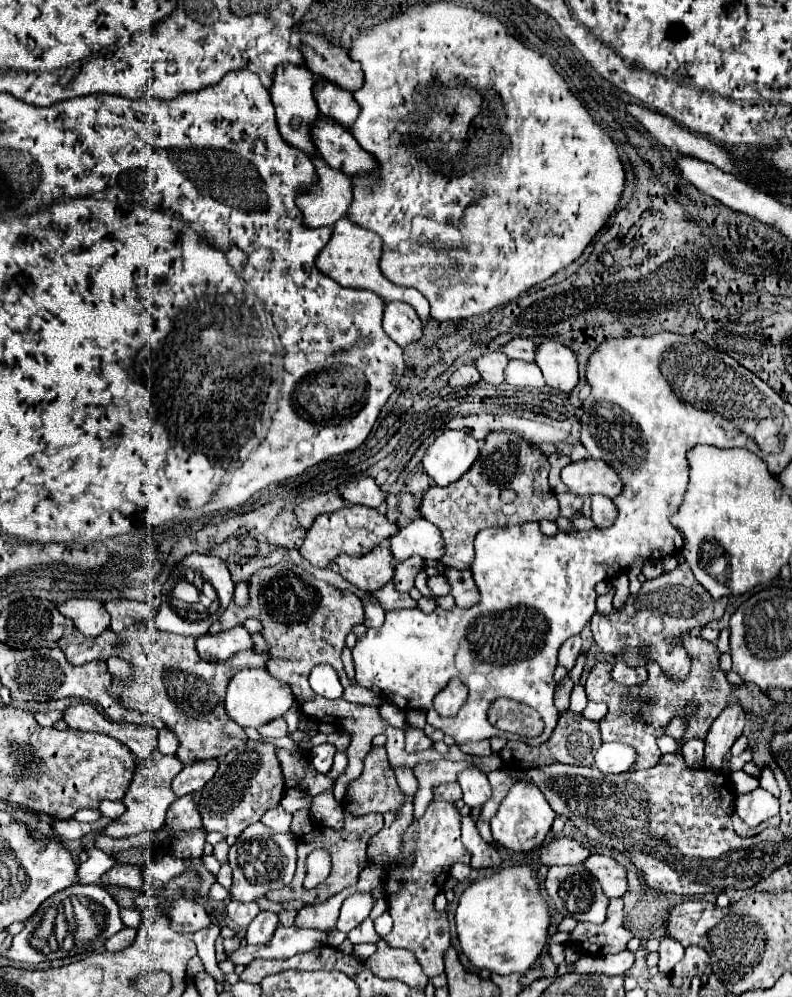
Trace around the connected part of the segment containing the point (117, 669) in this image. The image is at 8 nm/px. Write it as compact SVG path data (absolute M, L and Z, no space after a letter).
M111 657L111 661L107 661L107 667L109 667L109 673L119 677L121 681L125 681L131 675L131 665L127 665L125 661L121 661L117 657Z

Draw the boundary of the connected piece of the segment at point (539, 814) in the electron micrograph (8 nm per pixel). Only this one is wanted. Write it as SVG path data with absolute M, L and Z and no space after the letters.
M517 781L511 787L511 791L507 793L507 797L501 801L501 805L499 805L495 817L489 821L489 825L491 825L495 843L499 843L511 851L527 853L533 847L539 847L543 843L543 839L547 837L547 833L553 825L553 819L555 819L555 811L547 803L547 799L539 791L539 787L529 781Z

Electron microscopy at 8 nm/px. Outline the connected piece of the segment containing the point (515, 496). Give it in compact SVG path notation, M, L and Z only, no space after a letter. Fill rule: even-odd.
M493 429L489 431L489 435L485 437L483 445L481 445L481 453L475 459L475 463L471 465L471 469L467 473L461 475L461 479L453 481L447 487L429 487L423 493L423 499L419 503L419 513L421 517L425 517L427 521L431 521L433 525L439 527L443 543L445 543L445 553L437 559L441 565L445 567L453 567L453 569L469 569L471 561L473 561L473 539L475 535L485 529L485 527L509 527L509 525L519 525L519 523L527 523L527 521L557 521L559 517L559 501L555 491L549 487L549 461L547 455L527 443L519 433L511 431L511 429ZM493 479L507 479L507 485L499 485Z

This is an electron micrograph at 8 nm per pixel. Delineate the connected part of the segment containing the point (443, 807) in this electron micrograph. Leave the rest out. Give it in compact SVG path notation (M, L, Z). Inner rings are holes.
M431 801L425 815L413 819L413 823L403 833L403 851L399 857L387 865L385 871L385 899L389 903L389 915L393 917L393 929L383 941L391 947L411 949L427 977L437 977L443 973L443 953L449 943L449 921L447 913L439 913L433 907L433 897L443 891L449 869L453 863L469 865L471 853L461 843L461 815L455 805L447 801ZM423 845L423 855L419 847ZM409 855L413 857L411 867L407 865Z

